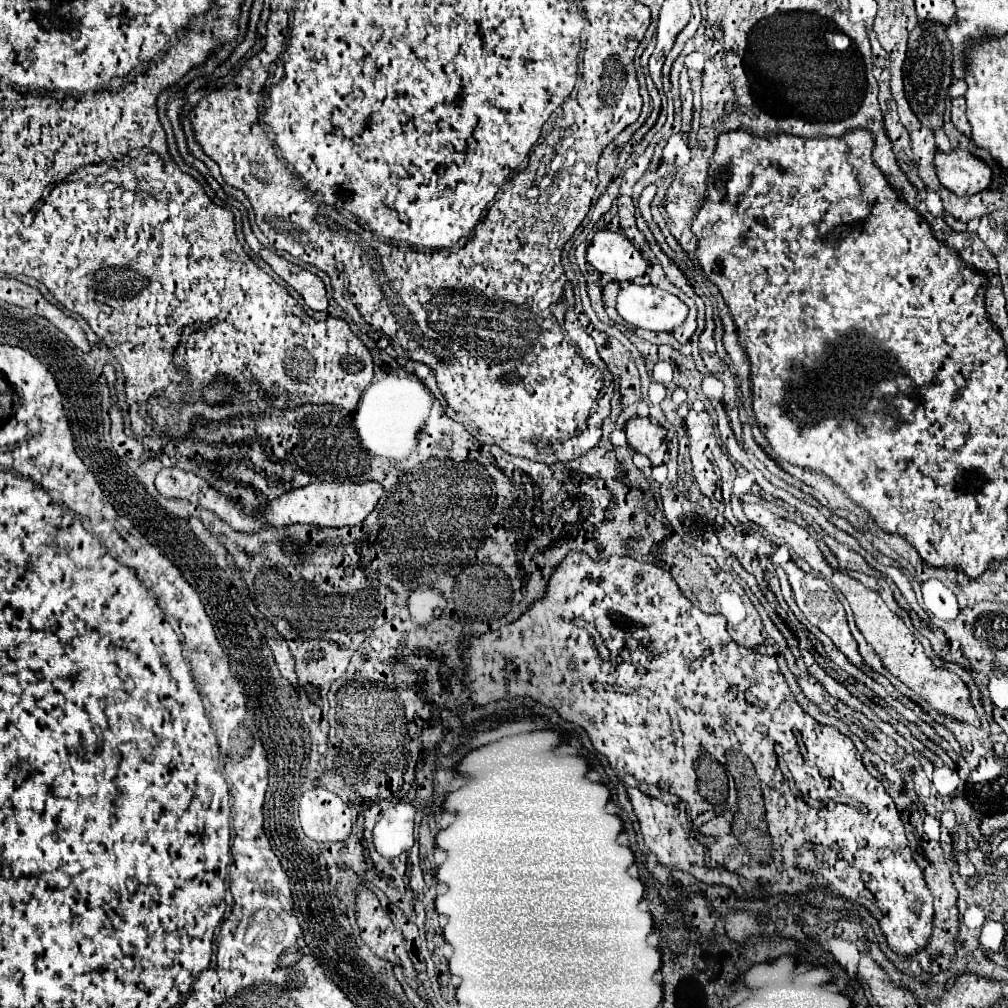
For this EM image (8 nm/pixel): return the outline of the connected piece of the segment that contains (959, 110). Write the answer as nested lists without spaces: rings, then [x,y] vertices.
[[[964,97],[952,99],[952,123],[958,131],[962,131],[964,135],[970,137],[970,123],[966,119],[966,101],[964,101]]]

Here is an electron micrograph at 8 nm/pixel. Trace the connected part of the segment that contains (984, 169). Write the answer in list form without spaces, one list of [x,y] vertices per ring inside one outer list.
[[[956,149],[950,153],[936,153],[934,159],[940,183],[958,197],[976,195],[992,185],[992,169],[970,151]]]

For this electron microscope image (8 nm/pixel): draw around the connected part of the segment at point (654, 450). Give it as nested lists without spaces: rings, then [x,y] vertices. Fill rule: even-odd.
[[[632,417],[626,423],[628,443],[634,451],[648,455],[652,465],[660,465],[666,453],[666,429],[648,417]]]

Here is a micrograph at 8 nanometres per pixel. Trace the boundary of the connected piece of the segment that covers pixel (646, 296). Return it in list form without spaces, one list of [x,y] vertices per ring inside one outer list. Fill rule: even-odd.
[[[634,283],[620,289],[616,309],[628,325],[648,331],[672,331],[688,315],[688,305],[676,295],[654,285],[640,287]]]

